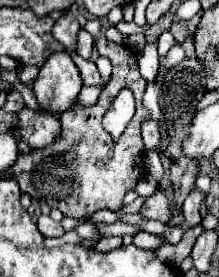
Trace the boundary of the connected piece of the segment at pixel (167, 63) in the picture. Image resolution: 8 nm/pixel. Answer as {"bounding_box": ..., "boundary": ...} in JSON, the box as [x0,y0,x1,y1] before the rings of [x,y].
{"bounding_box":[164,45,186,72],"boundary":[[[174,45],[174,47],[166,53],[166,57],[164,57],[164,69],[168,72],[168,69],[172,69],[174,65],[178,65],[178,63],[184,61],[184,59],[186,59],[184,49],[182,49],[180,45]]]}

